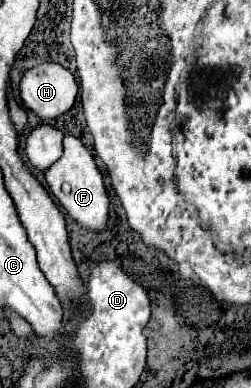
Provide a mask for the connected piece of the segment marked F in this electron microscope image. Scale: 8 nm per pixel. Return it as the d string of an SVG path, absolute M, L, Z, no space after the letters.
M64 136L64 154L62 158L52 164L52 168L46 172L46 182L50 194L60 202L60 206L68 212L68 216L78 222L78 226L90 230L92 234L100 234L108 226L108 210L110 210L110 198L104 186L104 178L94 164L94 158L90 150L82 144L82 140L74 136Z

